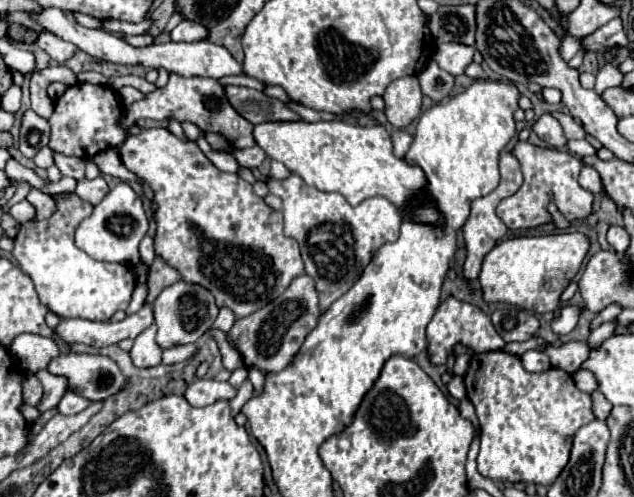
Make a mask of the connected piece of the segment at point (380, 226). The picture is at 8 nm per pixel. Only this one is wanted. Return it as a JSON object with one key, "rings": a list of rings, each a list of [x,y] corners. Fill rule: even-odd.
{"rings":[[[289,175],[287,179],[269,179],[267,187],[269,193],[279,195],[283,203],[281,213],[285,219],[285,235],[295,237],[301,247],[305,273],[315,279],[321,311],[327,311],[333,301],[337,301],[345,291],[353,287],[357,277],[363,273],[363,267],[369,265],[371,255],[381,245],[399,237],[403,217],[399,209],[383,197],[371,197],[359,203],[357,207],[351,207],[343,195],[317,191],[315,187],[305,185],[305,181],[299,175]],[[323,223],[337,225],[337,231],[331,231],[331,259],[327,259],[325,255],[315,257],[311,247],[307,247],[307,237],[311,229]]]}

